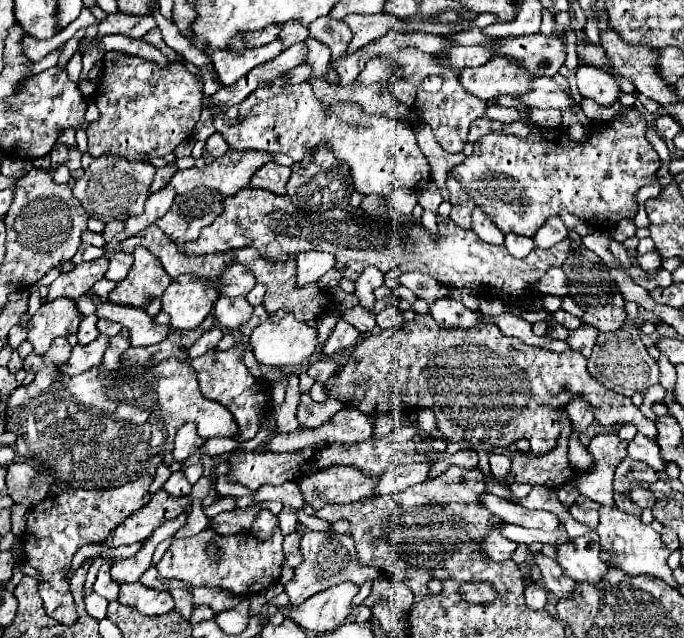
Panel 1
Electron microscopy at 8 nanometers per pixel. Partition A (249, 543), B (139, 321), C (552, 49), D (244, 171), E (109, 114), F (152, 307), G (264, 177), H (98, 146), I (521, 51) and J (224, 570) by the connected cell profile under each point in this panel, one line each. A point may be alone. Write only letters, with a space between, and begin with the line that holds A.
A J
B
C I
D
E H
F
G

